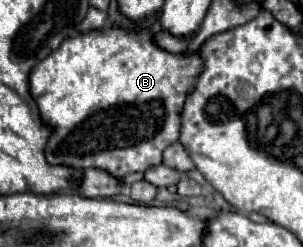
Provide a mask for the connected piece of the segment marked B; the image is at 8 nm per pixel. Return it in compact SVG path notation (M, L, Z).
M111 26L111 28L105 28L105 30L91 30L91 32L85 32L85 34L77 34L73 38L67 38L61 44L61 48L57 48L45 60L41 60L41 64L37 64L31 72L31 76L29 76L29 90L31 90L31 96L37 100L37 106L39 106L43 120L49 126L55 126L55 132L51 134L51 138L45 146L45 156L47 156L49 164L67 164L67 166L83 168L83 170L85 168L105 168L107 172L113 172L113 176L117 176L117 178L127 176L131 172L145 172L147 168L161 164L163 162L163 150L169 144L179 140L179 132L181 132L181 112L179 110L183 110L187 96L195 90L203 68L205 68L205 64L203 64L199 50L195 54L185 54L185 52L171 54L171 52L163 50L161 46L157 46L155 36L149 28L139 30L139 32L131 32L131 30L125 30L125 28L119 28L119 26Z

